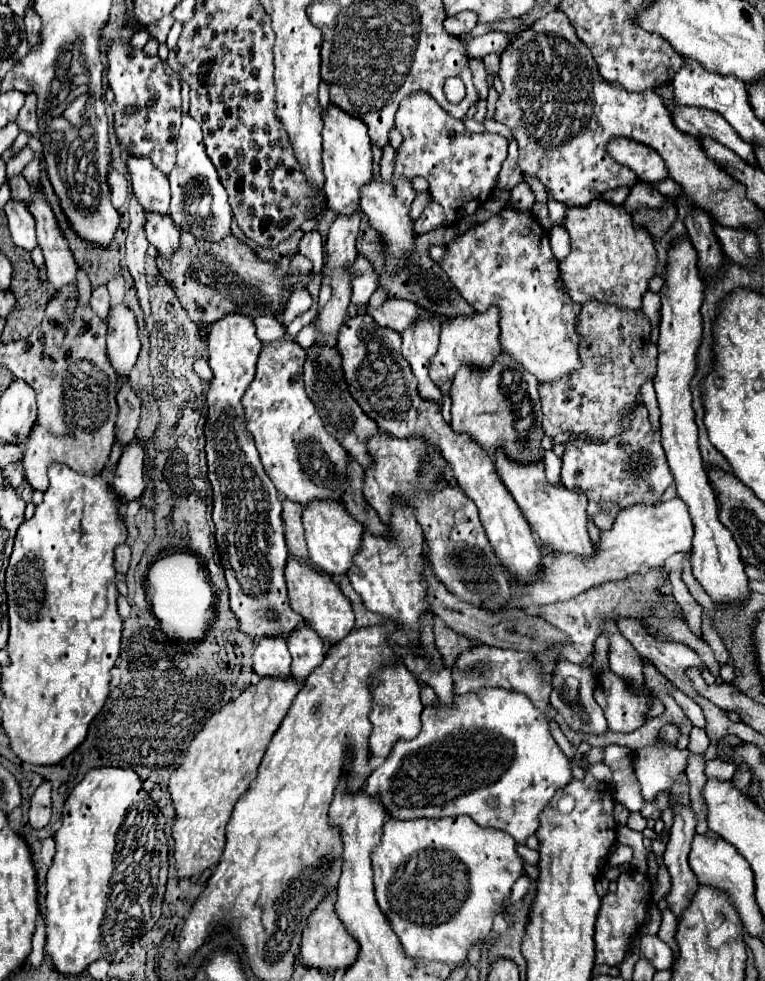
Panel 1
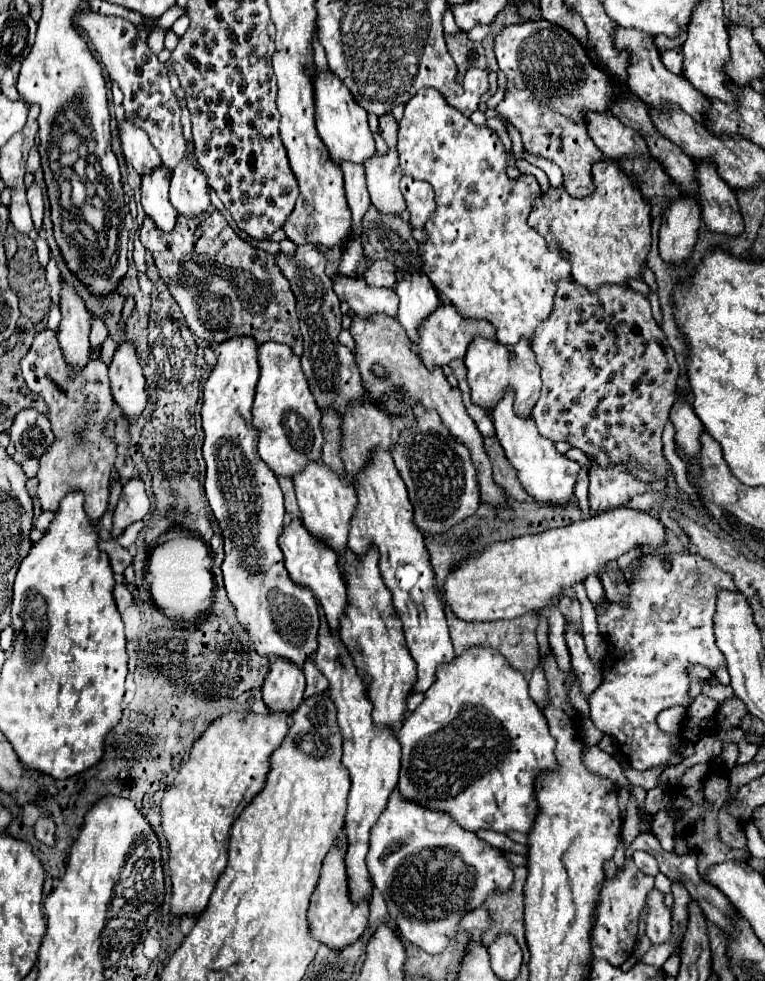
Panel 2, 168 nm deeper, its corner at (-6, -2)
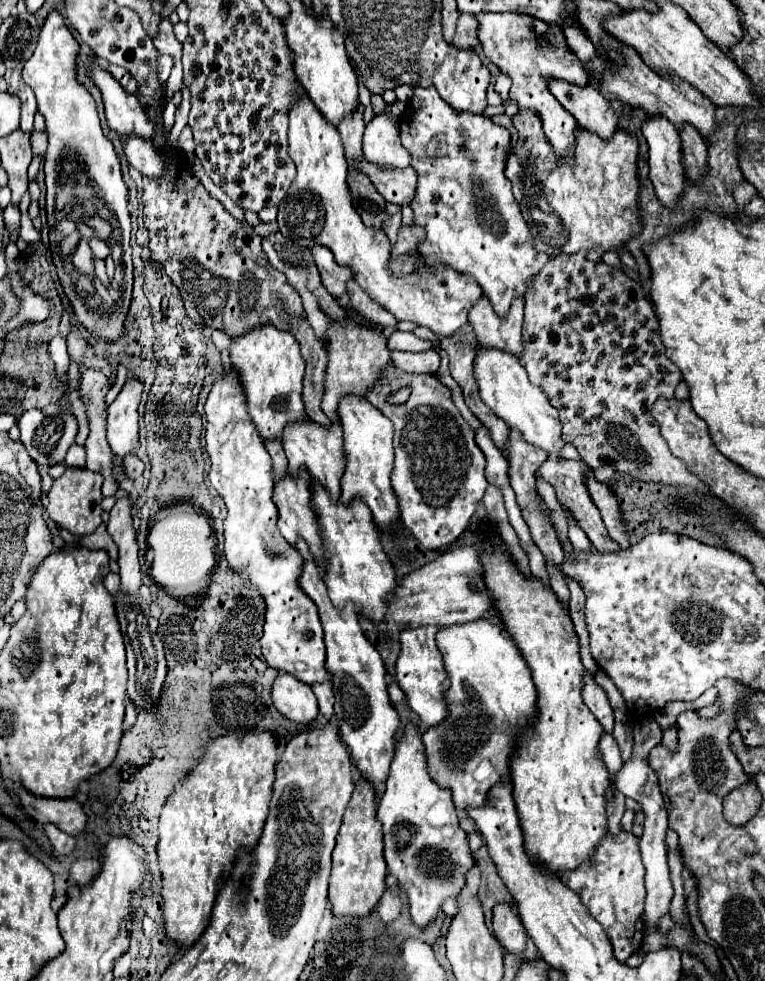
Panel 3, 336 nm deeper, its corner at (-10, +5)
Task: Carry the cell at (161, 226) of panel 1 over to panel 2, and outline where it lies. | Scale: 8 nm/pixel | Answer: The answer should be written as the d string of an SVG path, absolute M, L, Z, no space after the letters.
M157 166L151 172L141 176L141 204L143 210L157 228L169 232L175 226L177 212L169 202L169 184L173 178L173 170L167 166Z

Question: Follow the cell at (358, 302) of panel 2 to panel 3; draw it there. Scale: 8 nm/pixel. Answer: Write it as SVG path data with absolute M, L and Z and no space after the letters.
M313 247L313 259L321 271L321 279L325 289L335 297L341 297L347 293L347 281L353 279L353 271L349 271L349 267L343 267L339 263L335 263L331 251L327 247Z

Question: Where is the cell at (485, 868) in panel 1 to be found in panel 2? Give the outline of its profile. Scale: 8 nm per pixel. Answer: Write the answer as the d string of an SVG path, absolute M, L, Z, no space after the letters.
M395 788L389 796L387 808L371 830L371 846L367 852L367 868L373 886L385 896L389 916L395 918L399 932L411 944L423 948L427 954L445 952L449 938L447 932L459 926L459 920L473 908L483 906L487 894L493 890L507 890L513 884L513 872L501 850L479 840L473 832L463 830L445 812L433 812L417 802L401 796Z

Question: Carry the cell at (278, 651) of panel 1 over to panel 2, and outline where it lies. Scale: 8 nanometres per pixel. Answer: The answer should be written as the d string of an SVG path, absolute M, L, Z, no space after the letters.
M281 660L271 662L271 670L263 684L263 702L269 710L291 714L303 702L303 690L305 676L301 674L301 668L289 666Z

